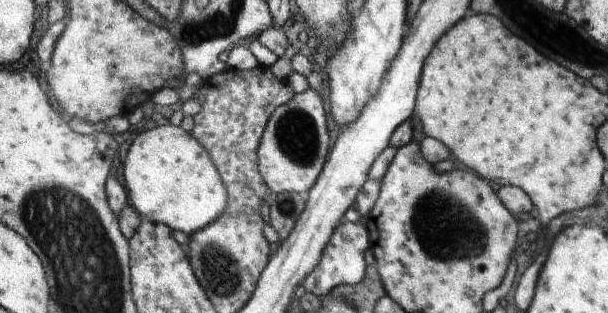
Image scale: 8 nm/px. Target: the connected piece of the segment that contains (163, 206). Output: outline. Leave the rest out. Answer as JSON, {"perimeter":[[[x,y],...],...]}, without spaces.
{"perimeter":[[[165,124],[141,132],[132,142],[123,175],[139,217],[191,235],[209,226],[227,208],[227,191],[207,150],[180,126]]]}

